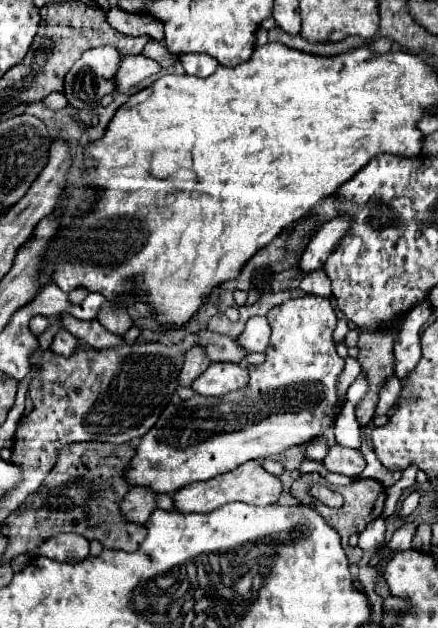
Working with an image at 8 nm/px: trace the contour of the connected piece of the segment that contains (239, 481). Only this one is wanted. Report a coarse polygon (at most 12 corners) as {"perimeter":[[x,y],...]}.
{"perimeter":[[260,461],[174,493],[180,513],[210,513],[232,501],[266,507],[280,477]]}

